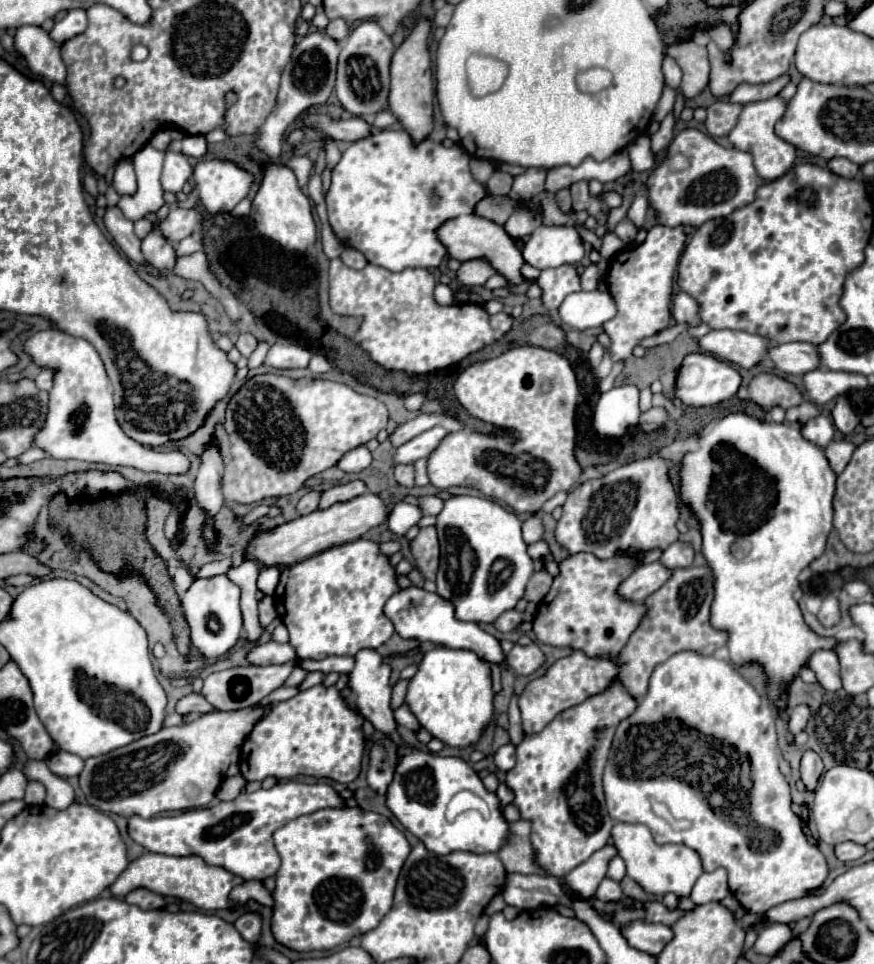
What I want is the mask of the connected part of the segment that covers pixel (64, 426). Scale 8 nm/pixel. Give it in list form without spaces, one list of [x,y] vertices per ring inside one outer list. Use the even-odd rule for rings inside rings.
[[[60,330],[34,332],[26,340],[26,352],[34,358],[38,366],[56,368],[54,388],[50,390],[50,404],[44,428],[36,434],[34,444],[46,450],[52,458],[76,458],[94,464],[108,466],[132,466],[142,472],[156,474],[188,474],[190,460],[180,450],[158,452],[156,448],[144,446],[124,434],[114,418],[112,390],[108,374],[104,370],[100,354],[96,348],[84,340]]]

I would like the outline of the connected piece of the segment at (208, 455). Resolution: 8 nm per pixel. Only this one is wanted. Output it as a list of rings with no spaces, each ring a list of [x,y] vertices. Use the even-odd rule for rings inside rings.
[[[216,436],[210,438],[200,460],[202,464],[196,476],[196,484],[194,484],[196,500],[204,510],[208,510],[208,514],[216,514],[220,506],[224,504],[224,496],[222,496],[224,460],[222,460],[222,450],[216,444]]]

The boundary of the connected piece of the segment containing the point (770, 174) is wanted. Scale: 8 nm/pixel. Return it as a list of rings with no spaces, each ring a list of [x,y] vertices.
[[[780,96],[768,98],[764,102],[750,102],[750,104],[746,104],[742,108],[740,120],[738,120],[736,128],[728,136],[728,140],[730,140],[730,144],[734,148],[750,152],[754,156],[754,166],[756,166],[760,178],[764,178],[764,180],[776,180],[776,178],[780,178],[780,174],[786,174],[792,168],[794,160],[796,160],[796,148],[792,144],[784,142],[774,132],[774,124],[784,116],[786,108],[788,108],[788,104]]]

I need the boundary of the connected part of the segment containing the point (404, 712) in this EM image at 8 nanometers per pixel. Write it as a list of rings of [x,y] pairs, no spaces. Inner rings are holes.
[[[400,706],[396,712],[394,712],[394,716],[396,716],[396,722],[400,724],[400,726],[406,726],[406,728],[410,728],[410,730],[418,730],[420,728],[420,722],[416,720],[416,716],[408,710],[408,706]]]

